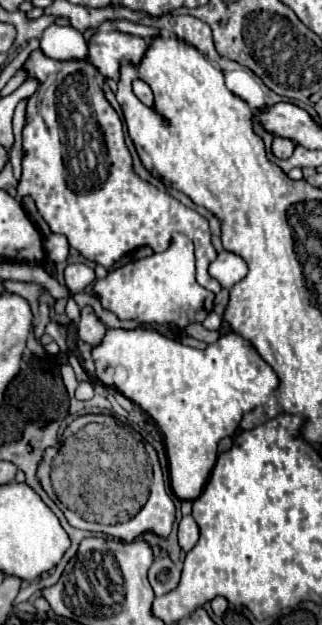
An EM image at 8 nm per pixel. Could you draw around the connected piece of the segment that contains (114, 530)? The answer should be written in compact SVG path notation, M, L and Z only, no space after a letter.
M146 443L145 447L147 453L149 454L149 458L151 458L151 463L153 464L153 482L151 482L151 492L149 492L149 498L147 498L145 506L139 510L139 514L137 514L135 518L131 518L131 520L123 522L123 524L103 526L103 524L91 524L91 522L85 522L85 520L83 520L83 518L79 518L75 512L67 510L63 504L57 504L57 506L63 510L63 514L65 514L67 522L69 522L73 528L79 528L79 530L91 530L91 532L105 532L105 534L109 534L109 536L113 536L113 538L123 540L123 542L133 542L133 540L135 540L137 536L141 536L143 532L155 532L155 534L159 534L159 536L167 536L167 534L171 532L171 526L173 526L173 522L175 522L175 504L173 504L173 500L169 498L169 494L167 494L156 451L148 443Z

